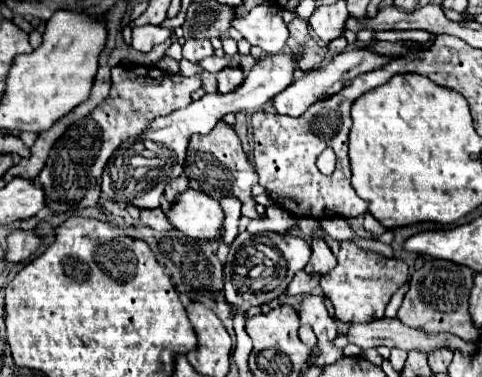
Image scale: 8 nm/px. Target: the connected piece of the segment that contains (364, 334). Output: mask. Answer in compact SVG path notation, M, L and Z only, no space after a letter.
M377 318L369 320L365 324L351 324L349 332L337 334L333 340L333 346L343 348L345 344L357 344L361 350L365 348L375 348L375 346L397 346L401 350L419 350L429 354L435 348L457 348L463 350L463 340L457 336L447 336L447 334L427 334L421 330L413 330L405 326L397 318Z

